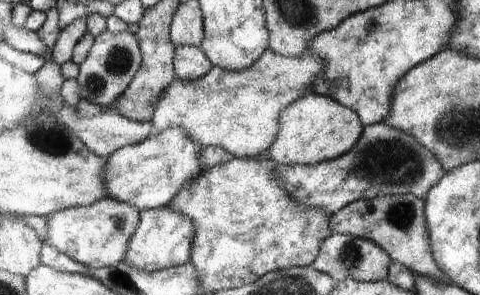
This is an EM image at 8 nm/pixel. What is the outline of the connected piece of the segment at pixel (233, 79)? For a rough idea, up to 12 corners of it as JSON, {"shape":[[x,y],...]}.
{"shape":[[267,49],[176,78],[151,122],[235,158],[267,155],[321,59]]}

